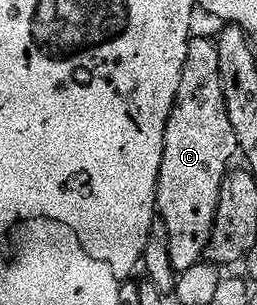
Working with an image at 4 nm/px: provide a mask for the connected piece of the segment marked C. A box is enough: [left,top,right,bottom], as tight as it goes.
[155,36,239,274]

